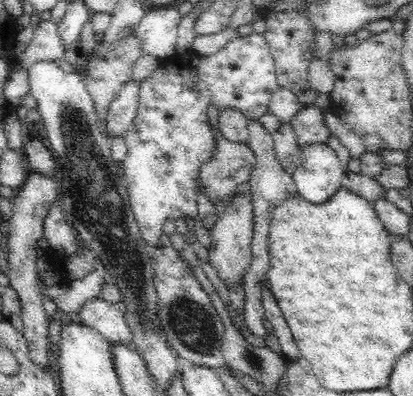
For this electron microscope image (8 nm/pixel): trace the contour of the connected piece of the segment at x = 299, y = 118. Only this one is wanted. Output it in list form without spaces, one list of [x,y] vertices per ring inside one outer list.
[[[317,106],[302,107],[290,121],[296,133],[298,144],[302,147],[313,144],[325,144],[331,137],[324,113]]]

